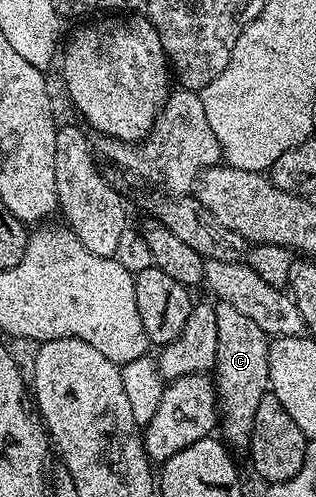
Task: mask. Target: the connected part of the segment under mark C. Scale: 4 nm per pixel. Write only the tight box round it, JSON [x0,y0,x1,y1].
[213,302,269,449]

